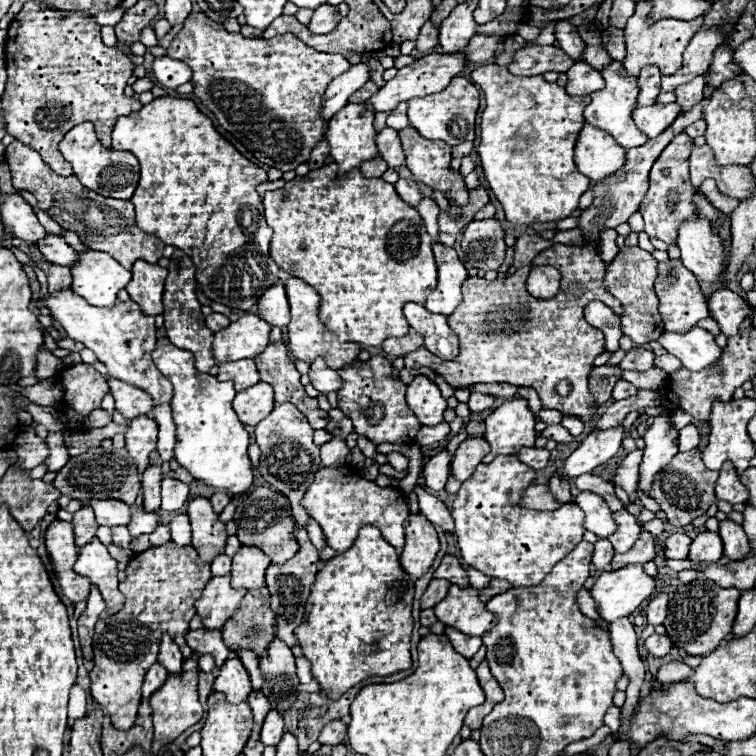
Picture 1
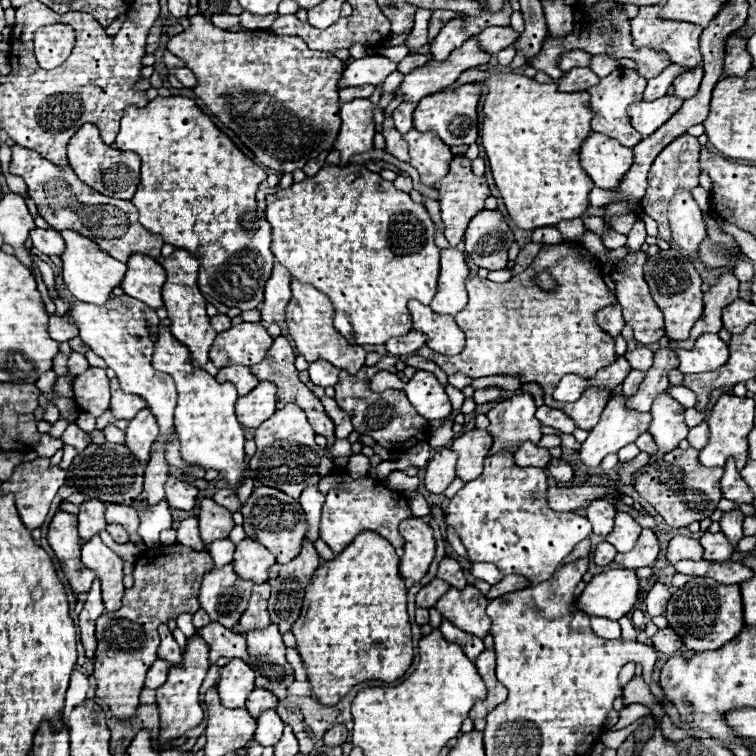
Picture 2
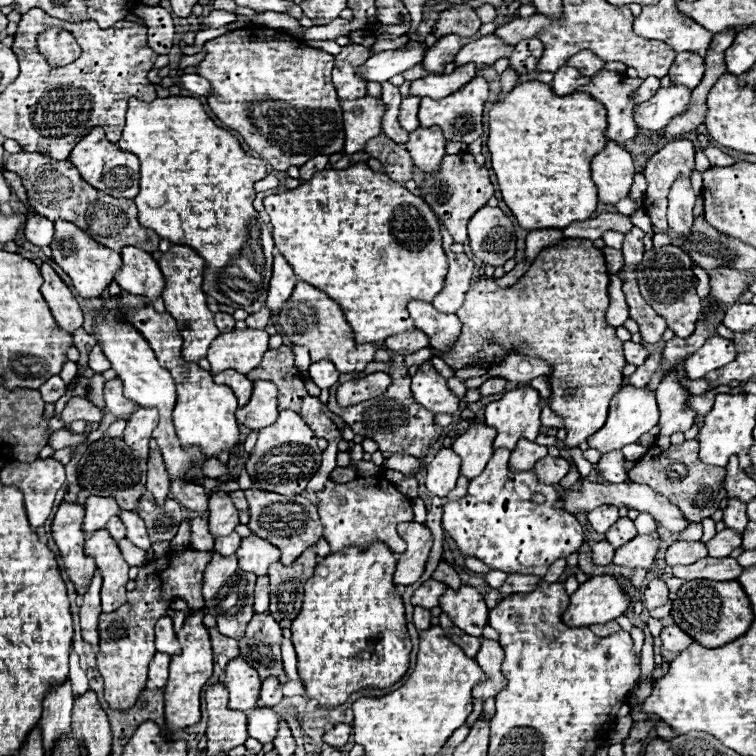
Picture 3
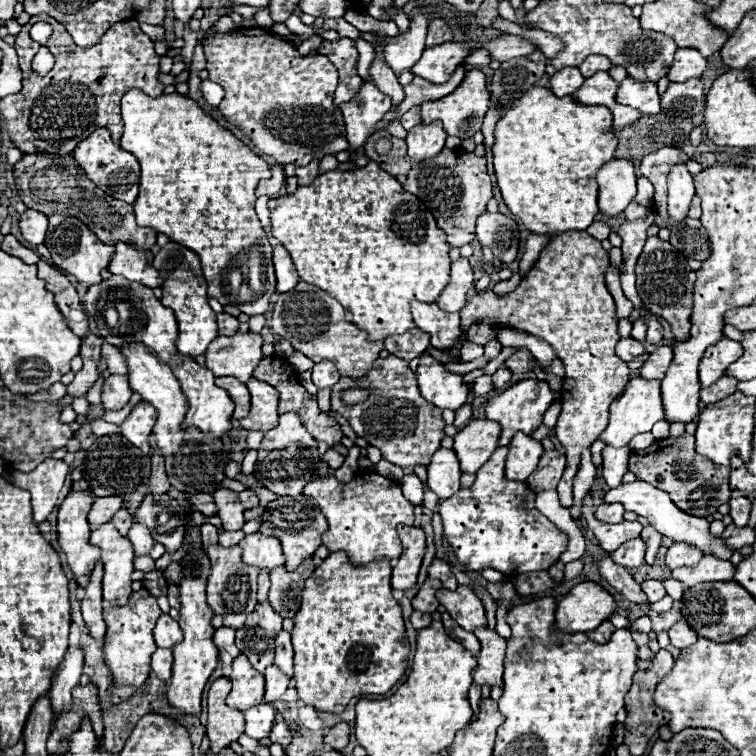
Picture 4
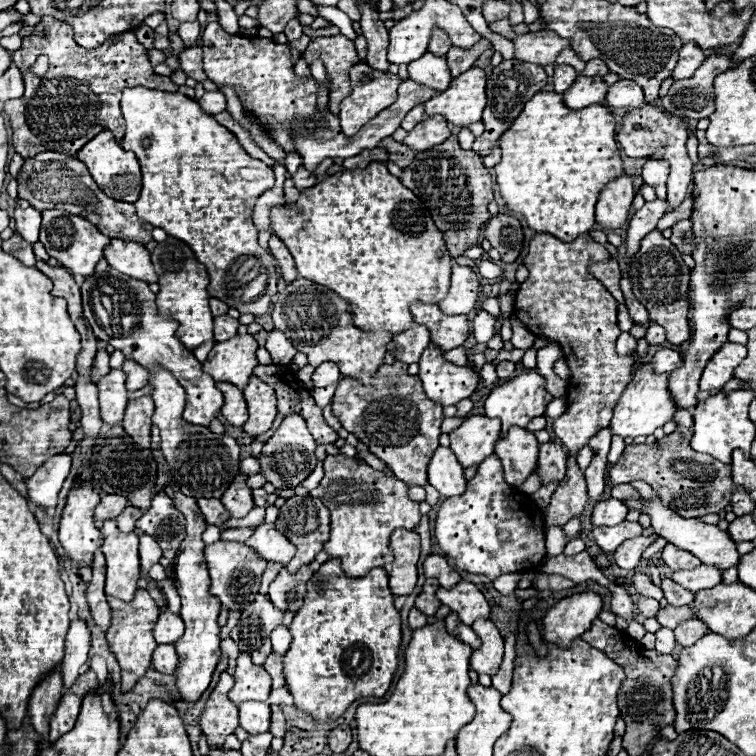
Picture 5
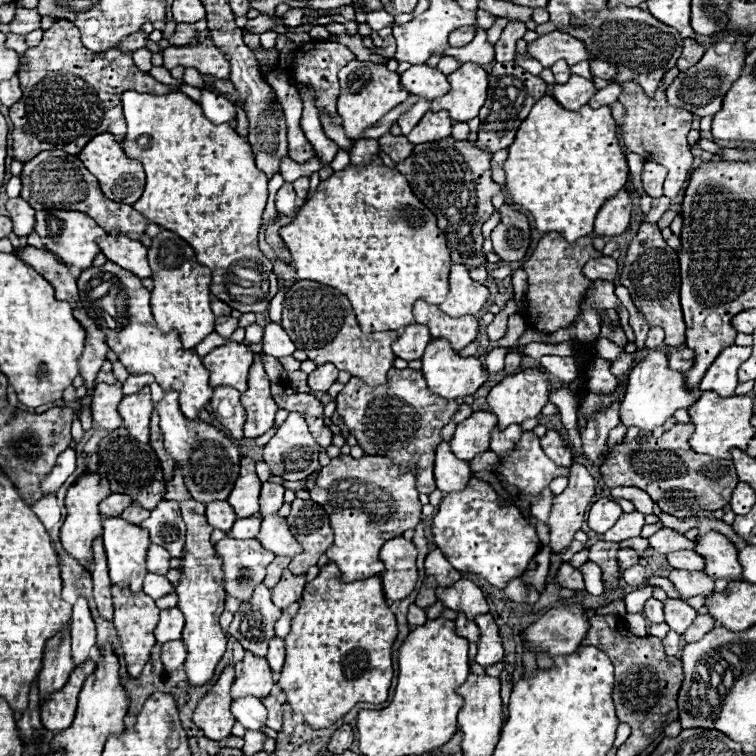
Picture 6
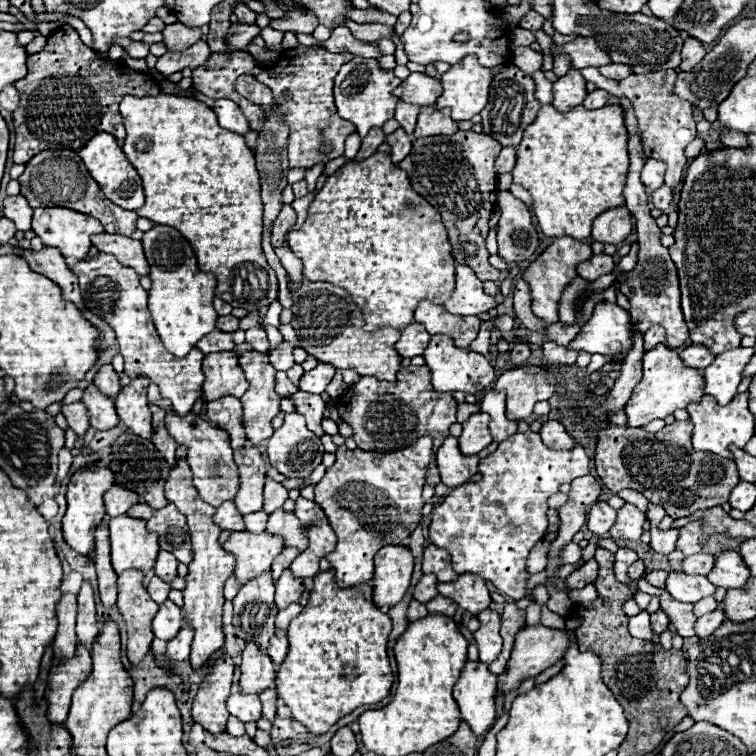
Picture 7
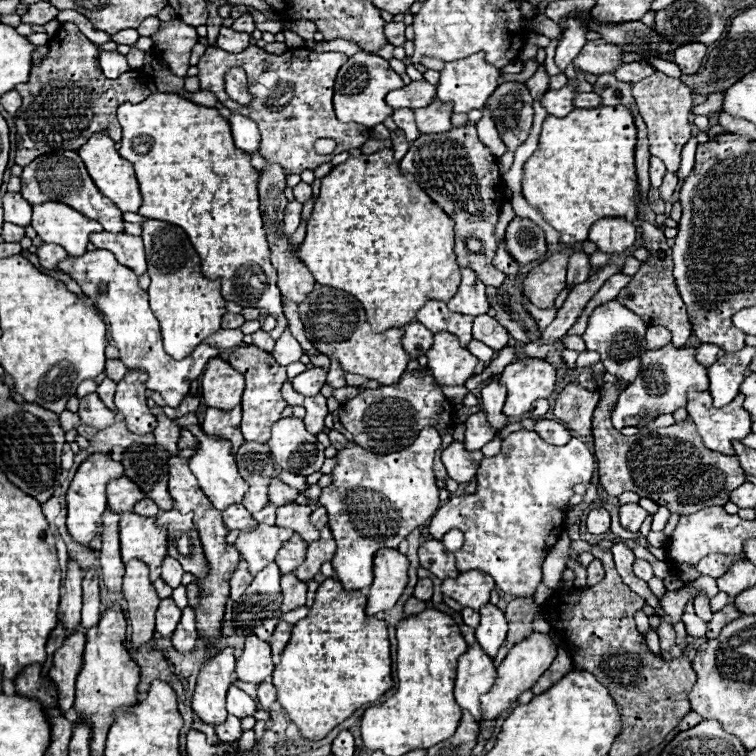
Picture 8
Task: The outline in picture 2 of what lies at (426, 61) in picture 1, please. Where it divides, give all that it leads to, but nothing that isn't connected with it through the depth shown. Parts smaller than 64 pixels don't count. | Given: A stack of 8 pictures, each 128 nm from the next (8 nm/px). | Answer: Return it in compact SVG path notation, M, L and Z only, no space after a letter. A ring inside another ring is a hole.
M470 38L460 48L456 48L444 62L428 60L424 68L416 68L410 74L406 74L404 82L394 92L394 96L402 92L406 102L418 102L424 96L440 92L450 84L454 84L456 78L466 68L476 68L488 62L490 62L490 54L486 54L478 46L476 38Z

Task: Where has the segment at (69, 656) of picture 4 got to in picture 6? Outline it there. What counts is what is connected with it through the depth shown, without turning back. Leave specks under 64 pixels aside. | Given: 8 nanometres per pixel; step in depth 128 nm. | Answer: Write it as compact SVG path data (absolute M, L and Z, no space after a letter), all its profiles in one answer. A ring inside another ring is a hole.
M84 596L78 598L72 612L72 658L74 664L82 664L88 660L88 652L96 646L96 626L90 616L90 608Z

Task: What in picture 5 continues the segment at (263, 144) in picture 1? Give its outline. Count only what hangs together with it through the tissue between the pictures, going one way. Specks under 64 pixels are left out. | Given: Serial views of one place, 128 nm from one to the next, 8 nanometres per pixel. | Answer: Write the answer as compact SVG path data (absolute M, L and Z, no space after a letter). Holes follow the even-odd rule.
M210 22L202 34L202 50L204 50L204 56L202 56L204 72L208 74L208 78L216 84L232 86L236 90L238 98L242 100L242 106L252 110L264 124L268 124L268 128L272 130L272 136L276 138L276 144L280 148L284 148L284 152L296 150L304 160L304 168L308 168L310 172L316 170L316 166L322 162L322 158L350 158L350 156L356 156L362 148L376 148L382 138L392 136L394 130L400 128L400 122L408 114L408 110L412 110L418 104L424 104L426 100L430 100L432 96L438 94L432 88L418 86L412 80L404 80L398 88L398 100L390 108L382 110L382 114L372 118L366 126L362 126L362 130L358 130L358 134L354 136L356 140L354 140L354 138L346 138L342 132L338 132L338 128L332 128L332 112L318 112L318 108L316 108L318 84L314 78L300 80L294 74L290 48L286 44L276 44L266 38L242 38L238 34L228 34L218 22ZM450 48L450 50L446 52L446 62L448 62L448 68L450 68L450 72L452 72L454 78L460 76L466 68L472 68L476 58L478 58L476 54L468 54L468 52L462 50L462 48Z

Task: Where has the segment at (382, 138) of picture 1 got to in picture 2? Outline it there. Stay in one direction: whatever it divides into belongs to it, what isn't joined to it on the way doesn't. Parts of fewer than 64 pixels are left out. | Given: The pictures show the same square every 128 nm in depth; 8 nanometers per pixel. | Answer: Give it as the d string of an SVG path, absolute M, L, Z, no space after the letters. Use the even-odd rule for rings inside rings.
M386 116L384 118L382 134L385 137L388 154L392 154L394 158L398 158L402 162L408 162L408 146L406 146L406 140L402 140L402 134L396 130L392 116Z

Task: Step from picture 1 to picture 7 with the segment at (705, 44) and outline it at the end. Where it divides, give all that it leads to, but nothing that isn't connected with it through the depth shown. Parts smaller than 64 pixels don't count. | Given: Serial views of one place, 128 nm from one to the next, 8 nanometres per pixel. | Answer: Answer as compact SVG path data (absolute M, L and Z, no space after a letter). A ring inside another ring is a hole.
M594 90L594 92L588 92L582 106L586 110L596 110L596 108L602 108L608 104L608 92L606 90Z

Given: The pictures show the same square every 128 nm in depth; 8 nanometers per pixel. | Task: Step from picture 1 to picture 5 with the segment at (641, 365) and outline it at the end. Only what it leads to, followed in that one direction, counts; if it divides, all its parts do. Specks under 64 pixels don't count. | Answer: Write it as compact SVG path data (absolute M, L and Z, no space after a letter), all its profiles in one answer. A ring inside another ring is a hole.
M622 332L616 340L616 350L620 354L628 354L628 352L634 352L634 348L636 348L636 340L628 332Z

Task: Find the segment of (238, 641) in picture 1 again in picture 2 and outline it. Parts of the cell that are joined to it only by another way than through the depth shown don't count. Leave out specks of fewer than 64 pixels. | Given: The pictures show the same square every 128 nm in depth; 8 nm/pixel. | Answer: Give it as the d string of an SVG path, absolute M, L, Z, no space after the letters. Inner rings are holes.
M254 584L252 590L252 598L248 604L248 610L242 614L242 620L238 622L238 634L246 634L248 630L256 630L256 628L266 628L270 624L268 618L268 598L270 598L270 584Z

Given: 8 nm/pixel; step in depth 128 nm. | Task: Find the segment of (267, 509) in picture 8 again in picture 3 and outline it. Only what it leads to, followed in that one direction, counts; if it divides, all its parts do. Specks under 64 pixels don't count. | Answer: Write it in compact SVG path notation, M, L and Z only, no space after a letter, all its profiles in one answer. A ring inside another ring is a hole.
M230 534L226 538L216 538L216 544L214 544L214 552L222 554L222 556L230 556L236 552L236 548L240 546L240 536L238 534Z

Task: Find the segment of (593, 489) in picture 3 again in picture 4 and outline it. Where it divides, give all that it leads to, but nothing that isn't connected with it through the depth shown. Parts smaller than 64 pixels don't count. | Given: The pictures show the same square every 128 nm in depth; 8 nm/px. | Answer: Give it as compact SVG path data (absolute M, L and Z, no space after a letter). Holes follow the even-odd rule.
M632 482L632 484L622 484L614 490L608 490L606 496L604 496L604 502L622 502L624 508L628 512L636 512L638 516L644 516L650 520L650 524L666 538L672 538L674 542L686 542L688 546L694 546L698 550L702 550L704 556L716 556L716 558L722 558L722 560L730 560L732 552L730 548L722 546L722 538L716 538L710 534L710 522L706 518L694 518L682 510L678 510L670 496L664 492L664 490L658 490L646 482Z

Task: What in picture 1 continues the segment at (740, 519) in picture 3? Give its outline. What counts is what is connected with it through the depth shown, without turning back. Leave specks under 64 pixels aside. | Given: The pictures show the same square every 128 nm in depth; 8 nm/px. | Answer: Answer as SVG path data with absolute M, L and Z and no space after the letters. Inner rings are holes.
M722 520L718 534L722 536L724 542L724 556L728 556L730 560L740 560L750 552L742 524L736 524L732 520Z

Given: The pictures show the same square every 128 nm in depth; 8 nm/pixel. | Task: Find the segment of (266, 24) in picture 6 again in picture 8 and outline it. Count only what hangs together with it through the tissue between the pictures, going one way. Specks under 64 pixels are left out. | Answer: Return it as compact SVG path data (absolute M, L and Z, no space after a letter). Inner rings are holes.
M222 26L222 30L218 32L218 38L216 38L216 48L222 48L222 50L232 52L232 54L238 54L238 52L246 50L248 40L250 40L250 34L234 32L232 28L224 28Z

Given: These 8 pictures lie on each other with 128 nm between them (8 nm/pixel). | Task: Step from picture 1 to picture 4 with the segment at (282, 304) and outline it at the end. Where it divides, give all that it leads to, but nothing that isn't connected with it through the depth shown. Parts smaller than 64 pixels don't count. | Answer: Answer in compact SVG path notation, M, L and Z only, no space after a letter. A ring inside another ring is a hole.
M282 244L274 246L274 268L276 268L276 292L290 292L298 284L298 274L290 262L290 254Z

